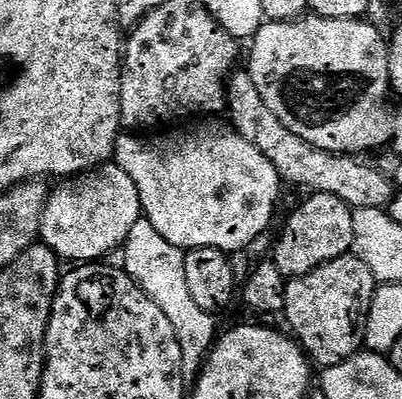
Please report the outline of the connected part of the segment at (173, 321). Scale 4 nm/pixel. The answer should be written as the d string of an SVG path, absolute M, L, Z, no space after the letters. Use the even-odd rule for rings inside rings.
M140 218L133 230L129 230L127 241L121 247L125 252L123 271L148 298L157 302L161 314L169 318L169 326L173 326L173 334L177 334L177 343L181 345L183 379L187 382L194 381L210 356L211 349L215 347L216 317L201 310L201 306L197 306L196 300L191 297L185 279L184 249L173 246L173 242L165 242L165 238L161 238L161 233L157 231L157 226L145 218Z

